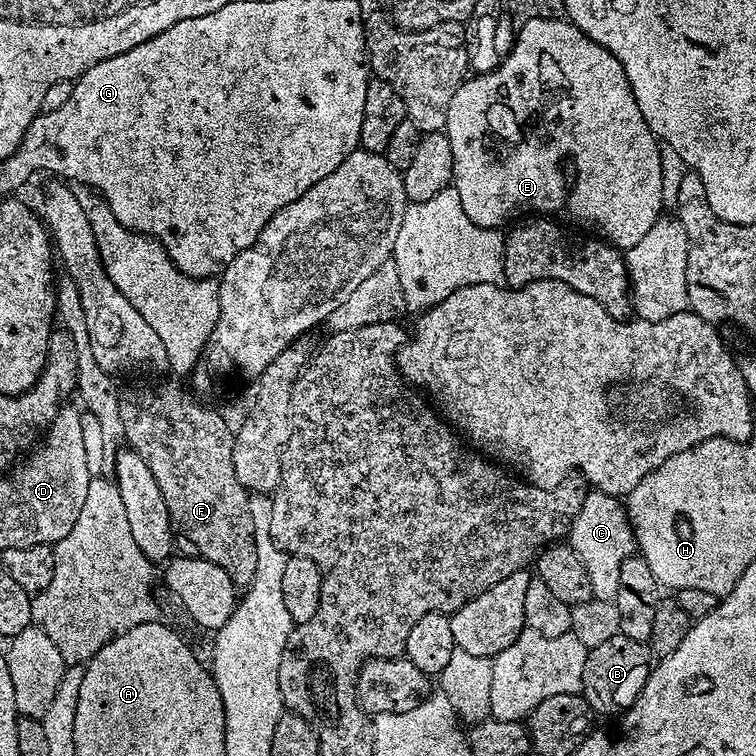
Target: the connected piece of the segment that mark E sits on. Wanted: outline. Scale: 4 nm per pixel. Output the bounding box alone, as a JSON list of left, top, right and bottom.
[448,18,665,250]

